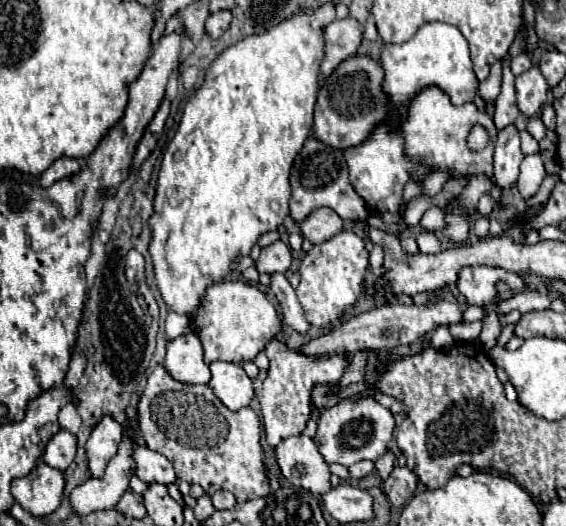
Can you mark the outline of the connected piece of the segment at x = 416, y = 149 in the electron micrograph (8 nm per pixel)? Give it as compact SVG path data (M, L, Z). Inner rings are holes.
M430 86L428 90L422 90L408 106L406 120L400 126L406 138L406 154L408 156L422 156L426 166L436 166L438 170L452 170L452 176L460 174L488 174L492 176L492 150L496 144L496 126L492 122L492 116L476 110L472 102L464 106L452 106L448 102L448 96L442 90L436 90L436 86ZM472 126L484 126L490 140L488 146L480 152L472 152L466 146L466 138L472 130Z

